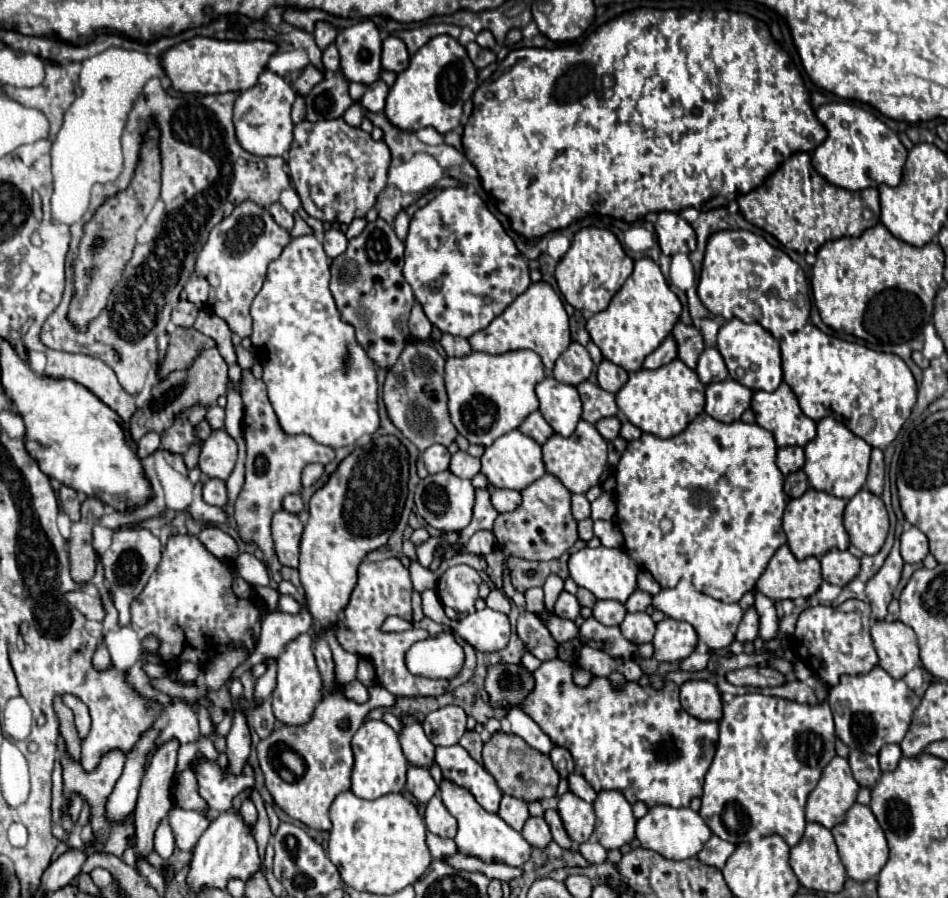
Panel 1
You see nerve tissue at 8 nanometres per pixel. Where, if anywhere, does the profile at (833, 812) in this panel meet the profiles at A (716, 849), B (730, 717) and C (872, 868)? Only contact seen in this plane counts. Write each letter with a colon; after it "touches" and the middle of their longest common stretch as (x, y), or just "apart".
A: apart
B: touches (814, 788)
C: touches (845, 815)

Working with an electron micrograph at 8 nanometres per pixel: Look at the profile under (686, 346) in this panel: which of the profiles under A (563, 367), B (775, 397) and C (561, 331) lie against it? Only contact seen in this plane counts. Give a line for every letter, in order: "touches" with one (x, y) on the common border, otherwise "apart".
A: apart
B: apart
C: apart

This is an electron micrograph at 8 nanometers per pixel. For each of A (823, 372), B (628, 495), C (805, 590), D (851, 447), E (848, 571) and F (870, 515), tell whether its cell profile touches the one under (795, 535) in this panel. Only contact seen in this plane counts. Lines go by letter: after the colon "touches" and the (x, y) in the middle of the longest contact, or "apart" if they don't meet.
A: apart
B: touches (782, 522)
C: touches (797, 557)
D: touches (828, 493)
E: touches (831, 549)
F: touches (843, 524)

